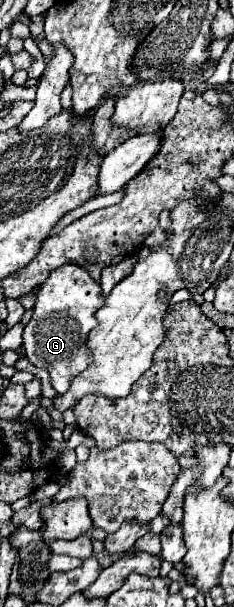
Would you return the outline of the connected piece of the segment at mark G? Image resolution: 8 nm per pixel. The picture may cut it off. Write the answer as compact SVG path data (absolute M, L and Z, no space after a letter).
M79 265L57 267L51 271L37 293L33 317L23 331L23 347L27 351L27 359L35 367L49 371L51 385L57 393L67 393L71 379L75 379L75 375L83 373L83 369L91 365L87 337L97 323L95 311L99 311L99 307L103 307L101 287Z

